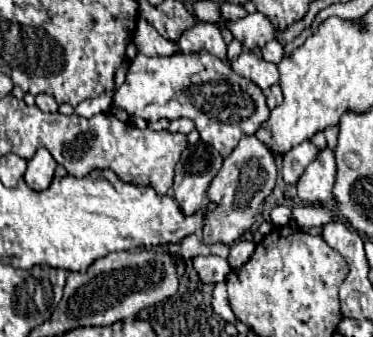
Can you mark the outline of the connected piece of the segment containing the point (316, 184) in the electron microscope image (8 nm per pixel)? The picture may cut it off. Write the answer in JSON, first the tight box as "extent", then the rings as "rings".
{"extent":[297,148,335,204],"rings":[[[323,148],[319,156],[305,168],[303,176],[297,182],[297,194],[305,202],[321,204],[331,198],[333,182],[335,182],[335,156],[331,148]]]}

